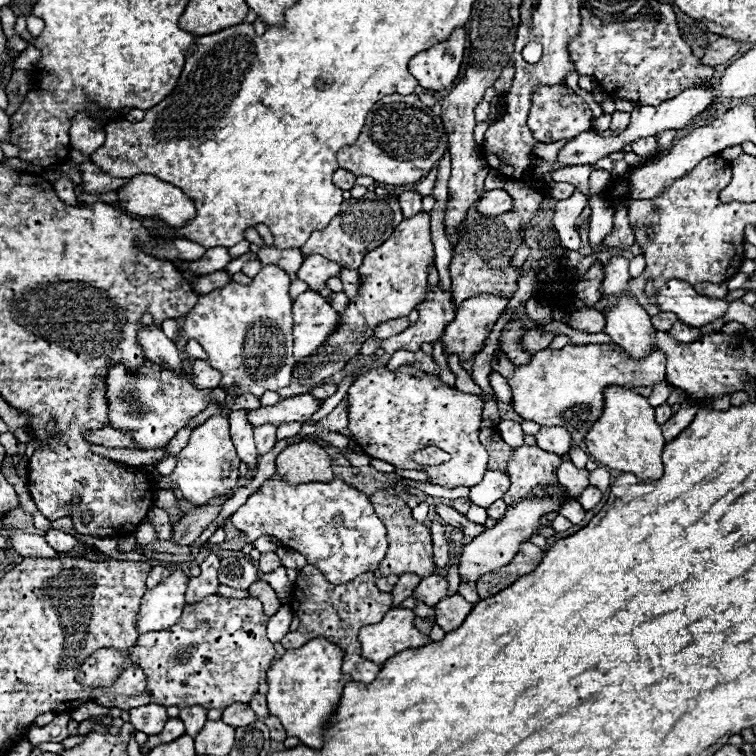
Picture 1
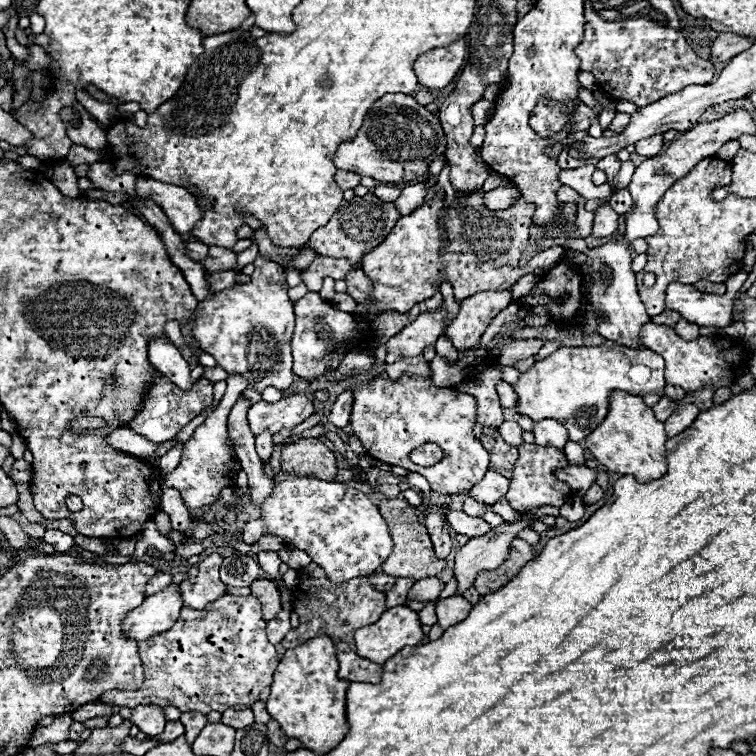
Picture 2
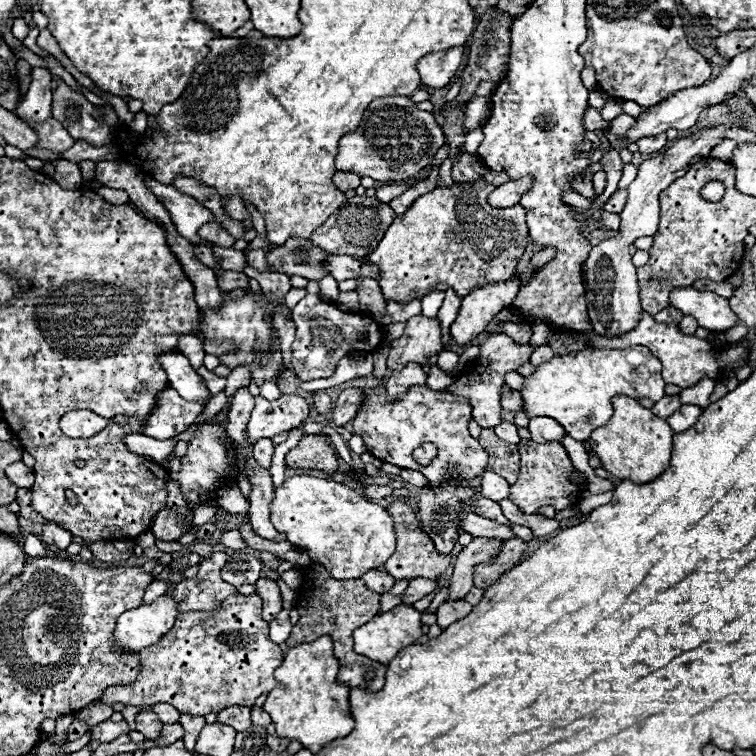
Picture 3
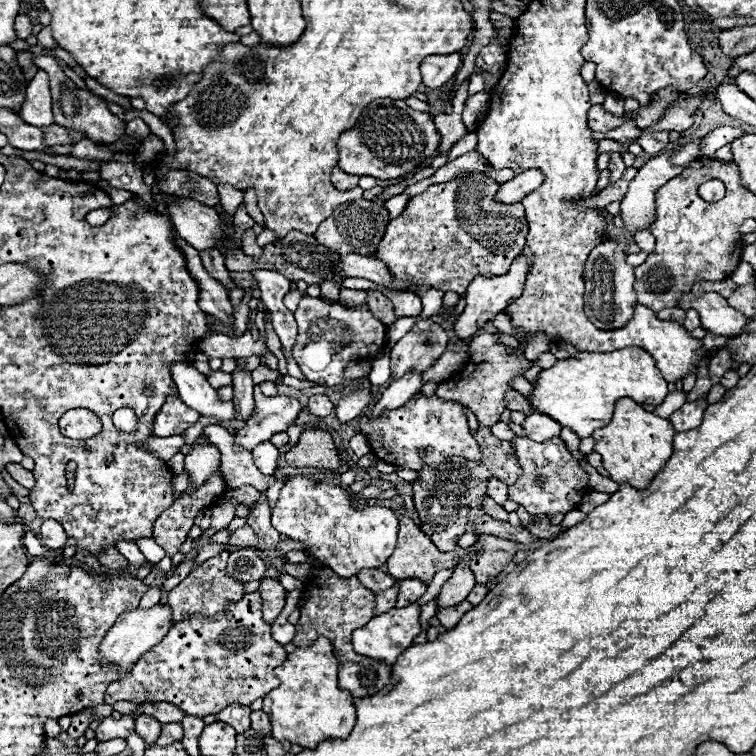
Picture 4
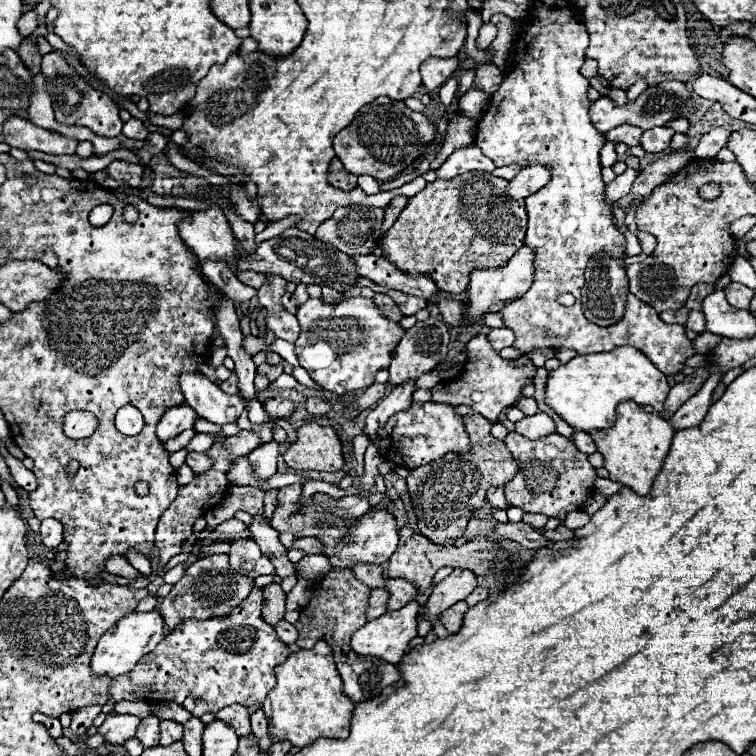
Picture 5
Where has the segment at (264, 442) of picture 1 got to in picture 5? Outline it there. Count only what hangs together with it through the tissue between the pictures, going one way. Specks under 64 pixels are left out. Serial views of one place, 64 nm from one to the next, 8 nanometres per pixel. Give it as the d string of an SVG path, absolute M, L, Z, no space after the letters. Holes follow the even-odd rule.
M276 440L262 444L260 448L252 450L246 458L252 466L252 474L260 480L268 480L276 474L276 456L278 456L278 444Z

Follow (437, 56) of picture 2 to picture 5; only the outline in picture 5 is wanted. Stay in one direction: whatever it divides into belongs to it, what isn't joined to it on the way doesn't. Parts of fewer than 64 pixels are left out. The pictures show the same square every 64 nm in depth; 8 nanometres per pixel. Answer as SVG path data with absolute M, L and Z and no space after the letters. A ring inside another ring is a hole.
M428 58L420 66L422 84L426 90L438 90L458 70L458 58Z

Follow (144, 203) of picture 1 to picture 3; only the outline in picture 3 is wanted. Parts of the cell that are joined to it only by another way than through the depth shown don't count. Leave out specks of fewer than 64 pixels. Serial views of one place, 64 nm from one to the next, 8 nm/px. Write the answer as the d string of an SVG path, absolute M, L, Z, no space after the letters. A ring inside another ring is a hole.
M146 180L146 186L154 192L154 196L166 206L166 210L172 216L172 222L180 236L190 240L192 244L200 244L202 238L198 234L200 226L204 226L208 220L214 220L214 214L204 208L198 200L192 196L180 194L170 184L160 184L156 180Z

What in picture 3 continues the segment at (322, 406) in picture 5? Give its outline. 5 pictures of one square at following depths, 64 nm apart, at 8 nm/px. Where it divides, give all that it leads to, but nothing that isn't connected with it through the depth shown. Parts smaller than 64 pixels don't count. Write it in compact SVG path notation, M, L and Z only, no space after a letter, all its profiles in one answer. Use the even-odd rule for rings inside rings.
M316 392L313 395L313 400L314 402L312 407L315 408L320 414L327 414L330 412L331 399L327 394Z

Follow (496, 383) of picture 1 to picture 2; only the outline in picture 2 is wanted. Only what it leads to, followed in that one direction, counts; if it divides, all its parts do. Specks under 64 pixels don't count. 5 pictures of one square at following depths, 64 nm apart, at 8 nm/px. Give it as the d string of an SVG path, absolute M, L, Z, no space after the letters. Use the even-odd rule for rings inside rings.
M502 380L502 382L496 384L496 390L498 390L498 396L500 396L502 408L516 408L518 396L516 396L516 392L514 392L514 388L512 388L510 384L506 384L506 382Z

